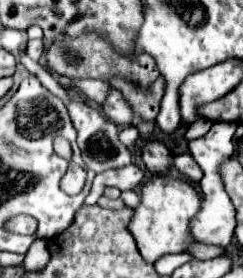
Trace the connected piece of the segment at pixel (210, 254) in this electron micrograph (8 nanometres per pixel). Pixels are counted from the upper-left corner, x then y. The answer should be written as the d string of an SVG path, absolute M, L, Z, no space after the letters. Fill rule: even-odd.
M193 244L189 246L189 252L199 258L199 260L211 260L215 256L223 256L225 254L225 248L219 248L219 246L207 246L207 244Z

